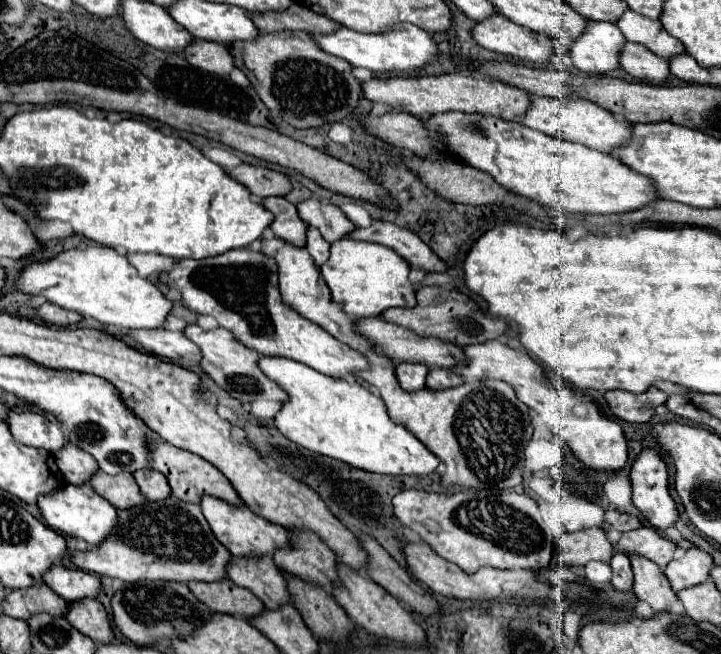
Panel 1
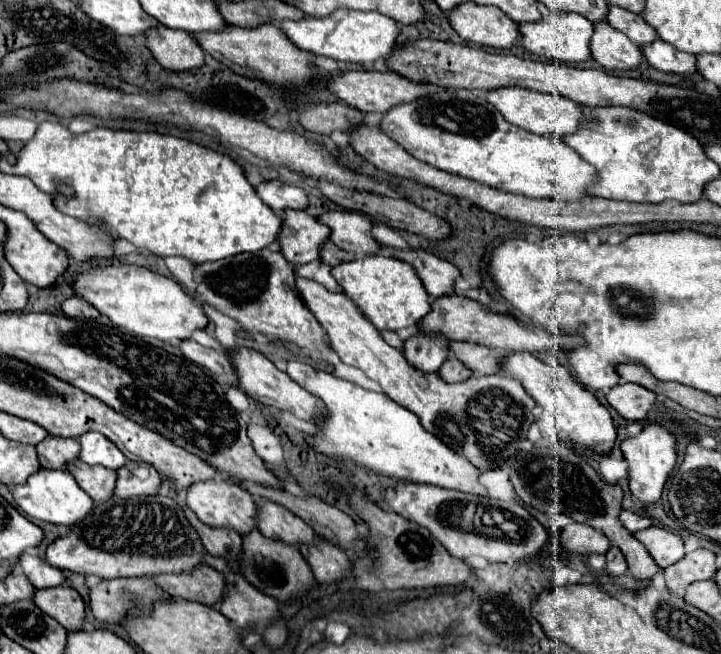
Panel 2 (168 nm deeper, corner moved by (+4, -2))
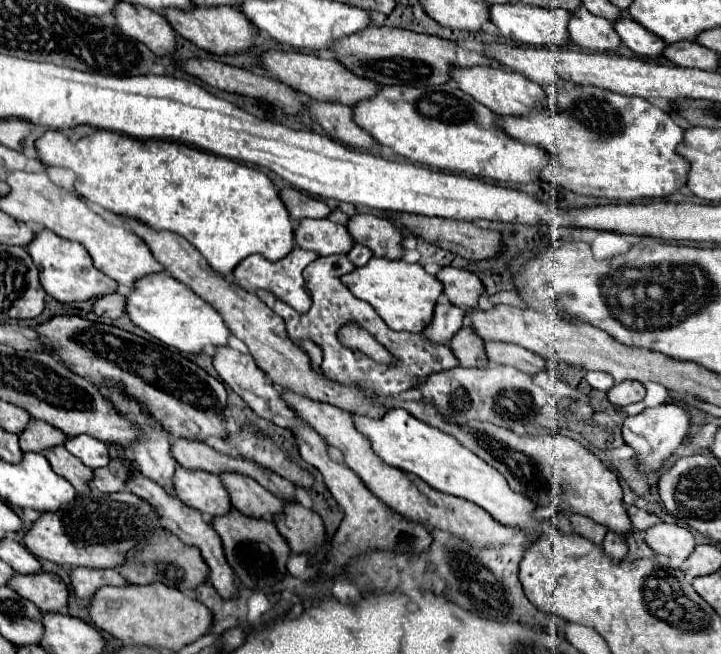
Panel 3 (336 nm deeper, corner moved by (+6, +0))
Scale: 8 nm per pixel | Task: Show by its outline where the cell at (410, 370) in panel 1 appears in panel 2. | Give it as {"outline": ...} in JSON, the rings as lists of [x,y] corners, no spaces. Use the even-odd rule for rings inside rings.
{"outline":[[[418,331],[410,335],[404,343],[406,359],[420,371],[438,371],[438,367],[446,361],[450,353],[450,341],[440,333],[424,333]]]}

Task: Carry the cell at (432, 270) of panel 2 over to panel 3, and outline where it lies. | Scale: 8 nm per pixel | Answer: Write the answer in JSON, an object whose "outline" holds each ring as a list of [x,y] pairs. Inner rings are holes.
{"outline":[[[442,267],[436,273],[436,279],[444,285],[444,293],[452,305],[478,307],[482,283],[474,273],[456,267]]]}

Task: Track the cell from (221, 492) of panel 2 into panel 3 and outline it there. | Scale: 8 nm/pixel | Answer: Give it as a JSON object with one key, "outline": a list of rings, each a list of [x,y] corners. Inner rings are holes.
{"outline":[[[178,469],[174,489],[182,503],[198,509],[204,517],[222,517],[232,509],[230,493],[218,475]]]}

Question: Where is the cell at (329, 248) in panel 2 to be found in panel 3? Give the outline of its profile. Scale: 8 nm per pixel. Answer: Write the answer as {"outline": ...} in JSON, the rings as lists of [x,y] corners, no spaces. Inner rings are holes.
{"outline":[[[354,245],[354,247],[346,253],[346,257],[352,261],[352,265],[360,267],[360,265],[366,265],[366,263],[368,263],[368,259],[372,257],[372,253],[368,253],[368,249],[366,249],[364,245]]]}

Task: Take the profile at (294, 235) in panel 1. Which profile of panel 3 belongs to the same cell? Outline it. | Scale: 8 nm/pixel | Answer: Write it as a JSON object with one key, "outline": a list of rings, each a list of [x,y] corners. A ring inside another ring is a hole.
{"outline":[[[300,219],[294,229],[294,243],[300,249],[314,251],[318,255],[346,253],[354,241],[348,237],[344,225],[332,223],[330,219]]]}

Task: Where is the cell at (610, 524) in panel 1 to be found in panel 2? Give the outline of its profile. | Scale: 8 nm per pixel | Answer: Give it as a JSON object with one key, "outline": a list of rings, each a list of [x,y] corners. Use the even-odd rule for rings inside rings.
{"outline":[[[622,511],[620,513],[620,521],[630,533],[642,531],[642,529],[652,525],[652,519],[648,515],[640,515],[640,513],[632,513],[632,511]]]}

